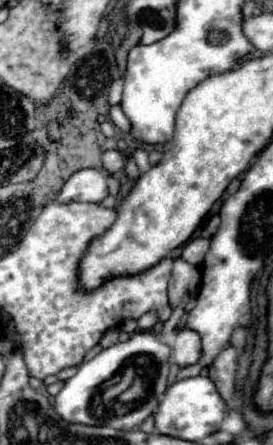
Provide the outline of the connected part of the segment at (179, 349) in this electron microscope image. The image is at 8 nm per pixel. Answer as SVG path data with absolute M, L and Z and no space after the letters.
M188 328L180 330L176 334L176 340L174 340L172 362L176 362L178 366L190 366L190 364L196 364L200 360L200 354L202 354L200 336Z

